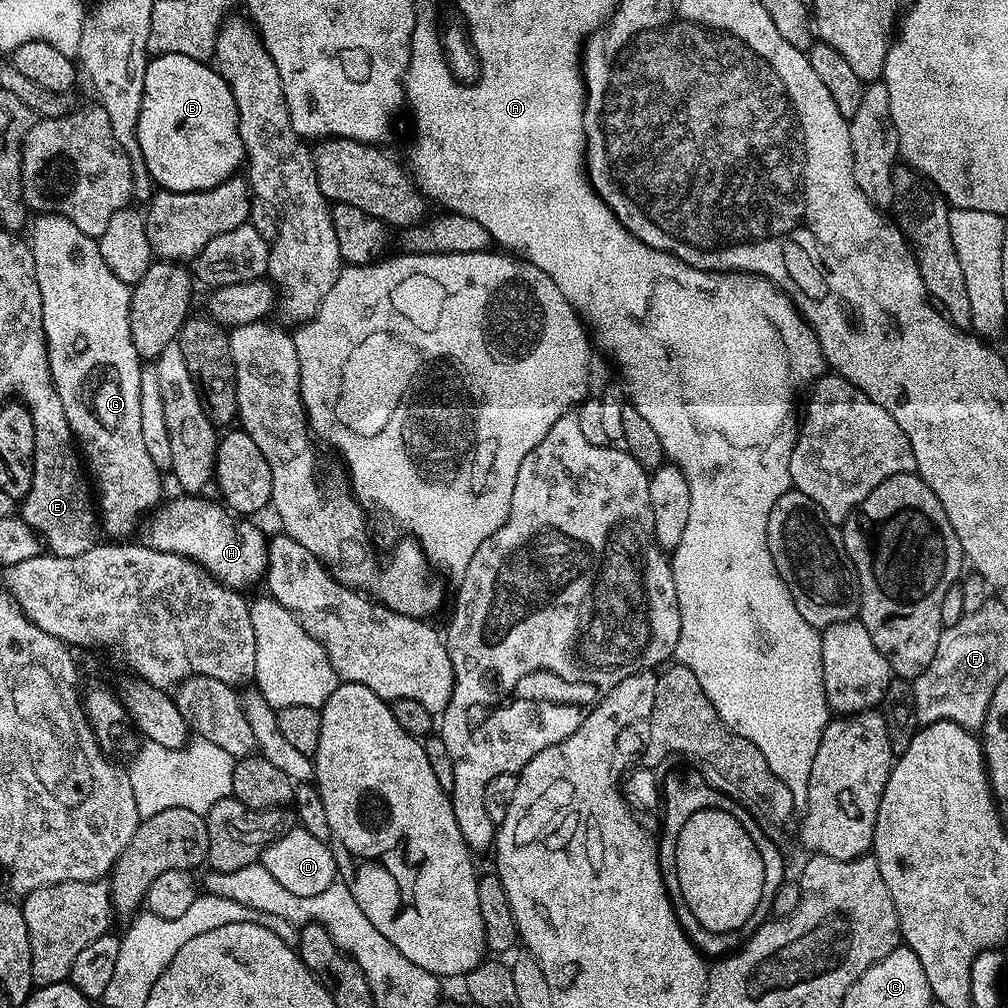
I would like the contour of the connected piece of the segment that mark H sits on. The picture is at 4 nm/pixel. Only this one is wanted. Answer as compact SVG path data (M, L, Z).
M180 494L177 500L161 503L143 525L142 543L147 548L178 554L201 564L215 580L227 588L245 590L265 579L268 571L268 541L248 518L237 518L223 503L215 504L199 495Z

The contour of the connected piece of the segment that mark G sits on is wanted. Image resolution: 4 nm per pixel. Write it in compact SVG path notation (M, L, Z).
M40 214L31 221L31 228L30 247L34 254L38 290L42 294L42 326L48 343L52 381L58 390L58 398L62 398L66 422L70 422L70 430L82 449L87 471L94 481L103 531L105 528L112 538L128 538L135 530L136 523L138 528L142 517L151 513L162 500L162 472L156 468L142 440L142 361L138 350L134 350L134 338L130 330L132 290L116 277L110 266L106 266L106 258L102 258L97 237L82 234L74 222L64 216Z

